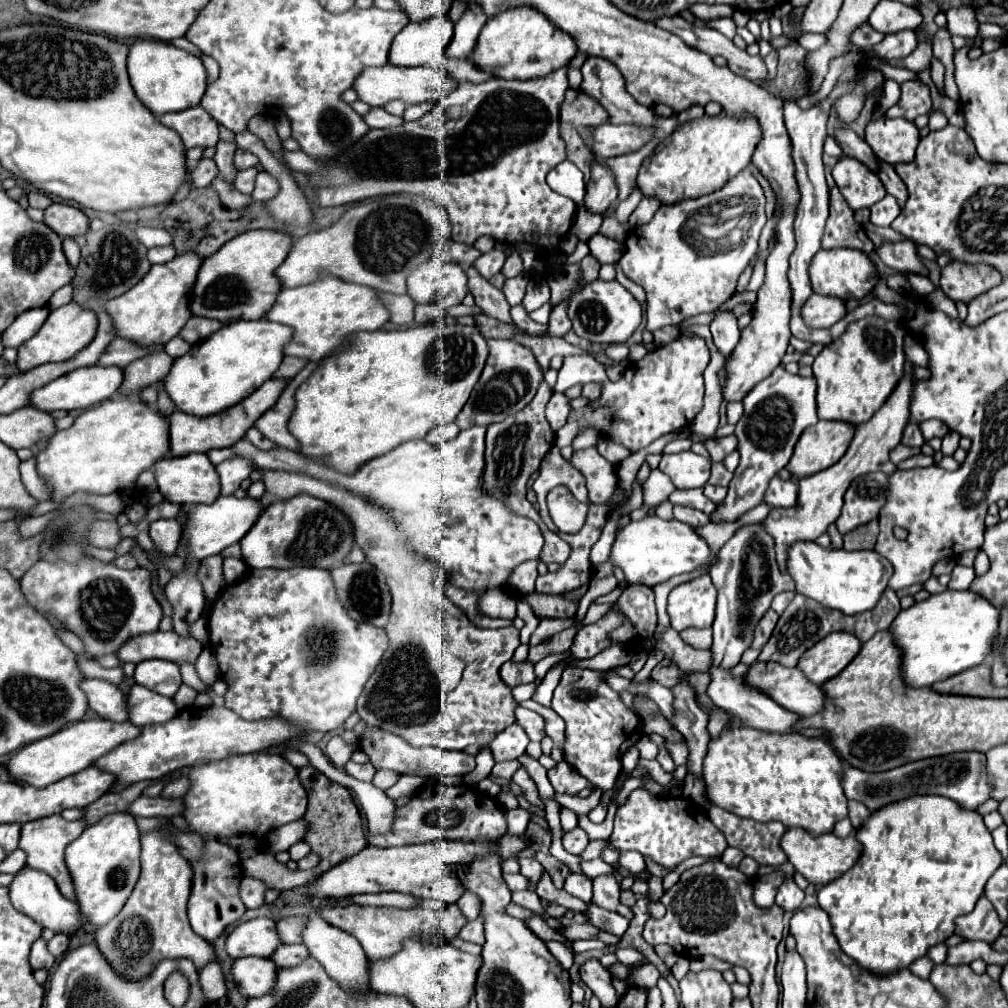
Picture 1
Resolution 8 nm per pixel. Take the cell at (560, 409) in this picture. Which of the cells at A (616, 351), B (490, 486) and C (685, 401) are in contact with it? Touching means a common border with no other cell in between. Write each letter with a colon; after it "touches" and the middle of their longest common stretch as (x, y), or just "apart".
A: apart
B: touches (545, 415)
C: touches (565, 423)

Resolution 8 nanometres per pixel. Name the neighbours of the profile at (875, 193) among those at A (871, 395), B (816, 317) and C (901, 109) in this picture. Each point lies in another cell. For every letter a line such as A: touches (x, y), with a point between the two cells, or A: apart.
A: apart
B: apart
C: apart

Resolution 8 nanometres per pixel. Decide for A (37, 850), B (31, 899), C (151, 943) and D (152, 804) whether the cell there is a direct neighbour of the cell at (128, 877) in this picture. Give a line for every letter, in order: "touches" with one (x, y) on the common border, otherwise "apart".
A: touches (68, 868)
B: touches (78, 907)
C: touches (134, 886)
D: touches (130, 815)

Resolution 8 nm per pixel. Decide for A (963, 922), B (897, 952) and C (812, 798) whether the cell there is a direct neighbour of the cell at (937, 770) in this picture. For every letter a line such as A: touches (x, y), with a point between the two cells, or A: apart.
A: apart
B: touches (927, 795)
C: touches (840, 781)

